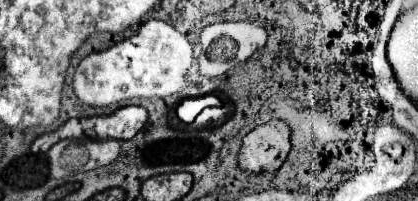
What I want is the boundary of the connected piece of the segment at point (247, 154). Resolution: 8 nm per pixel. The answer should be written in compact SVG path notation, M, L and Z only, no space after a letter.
M271 120L245 136L239 164L247 172L277 170L285 162L289 148L291 128L281 120Z

